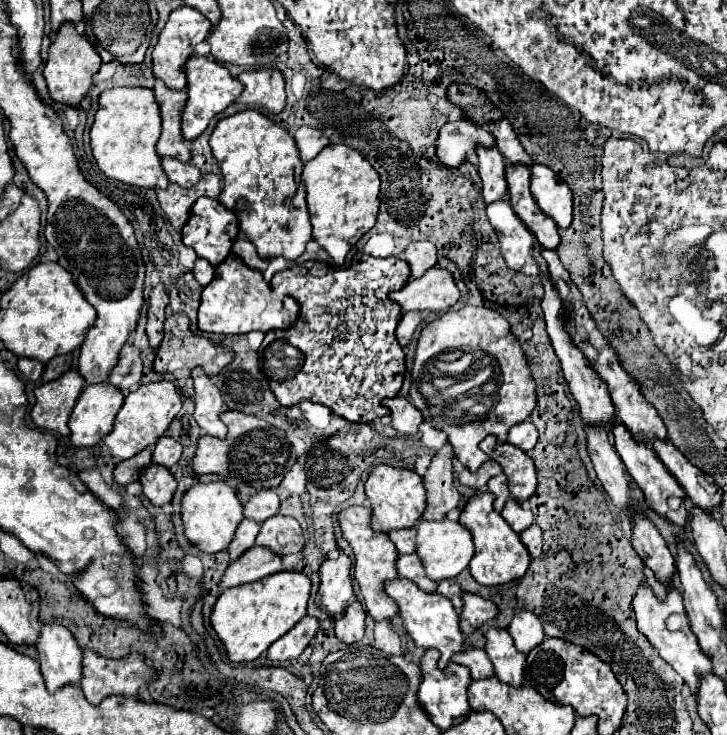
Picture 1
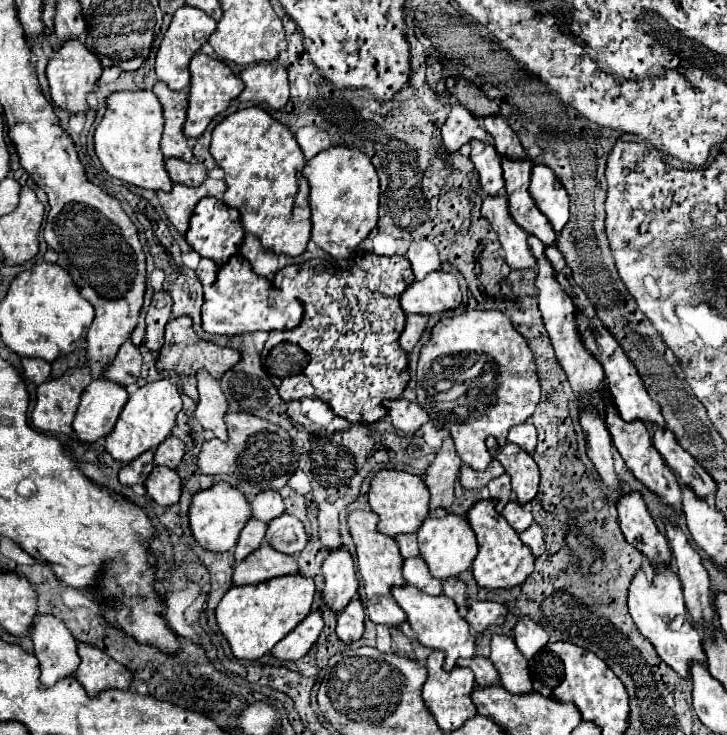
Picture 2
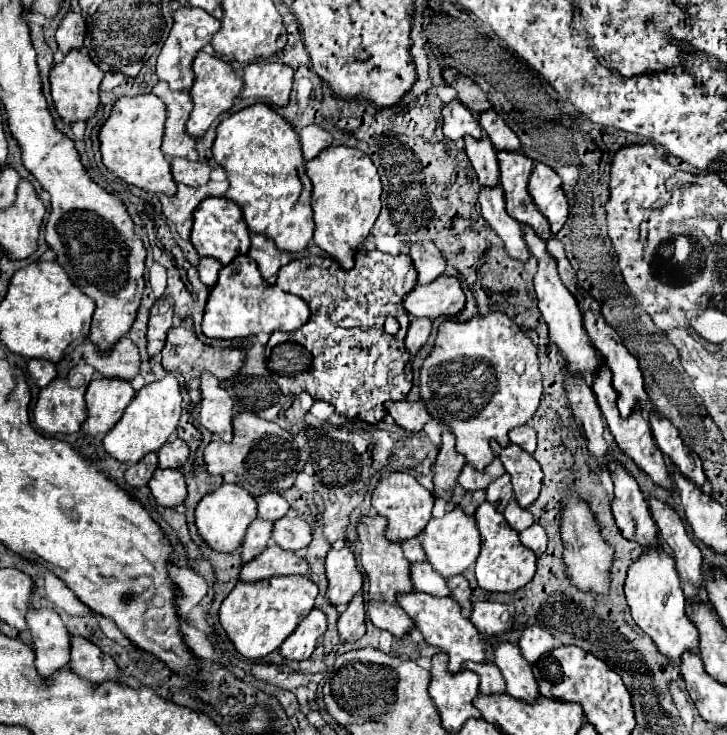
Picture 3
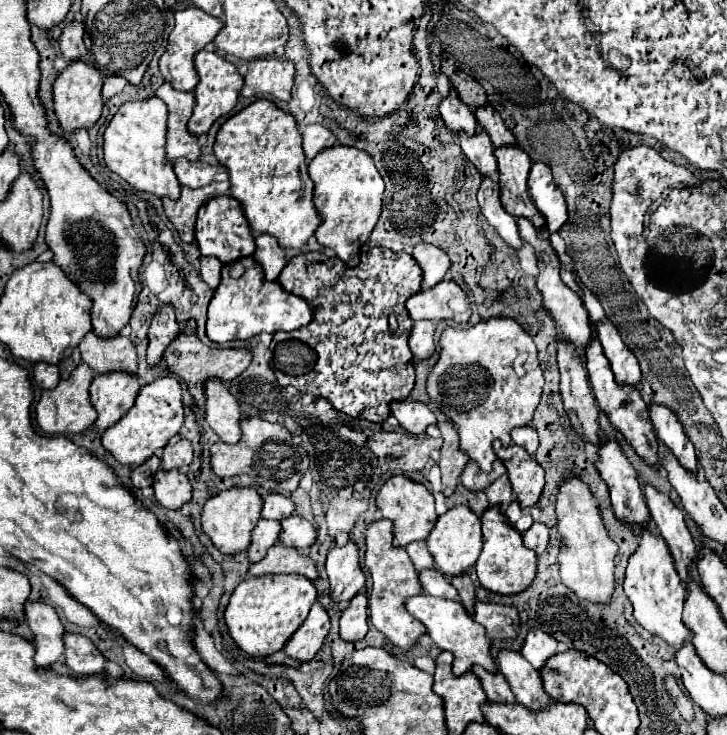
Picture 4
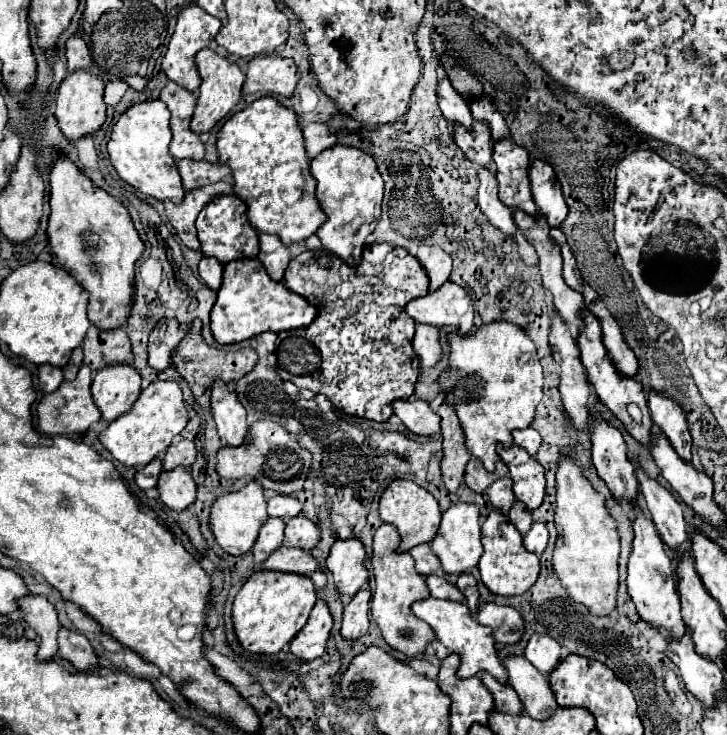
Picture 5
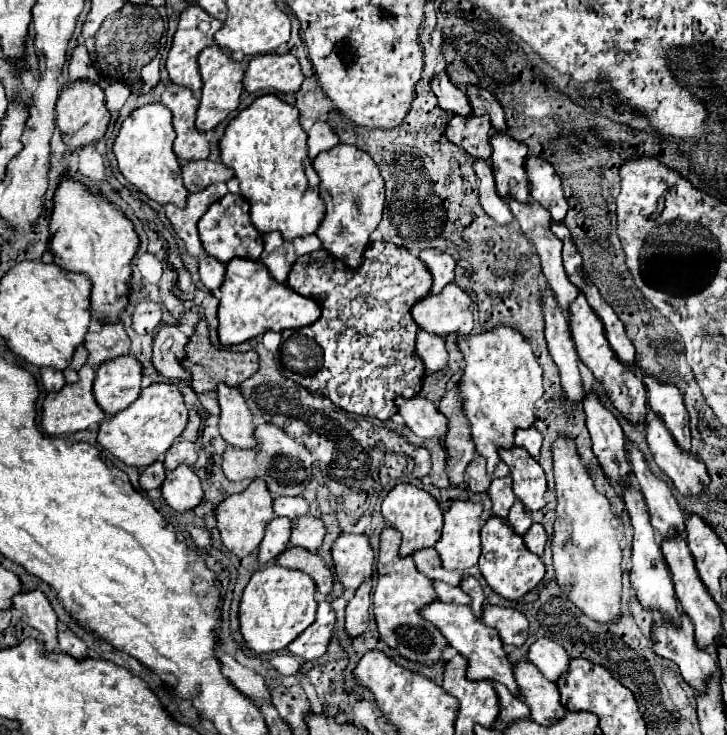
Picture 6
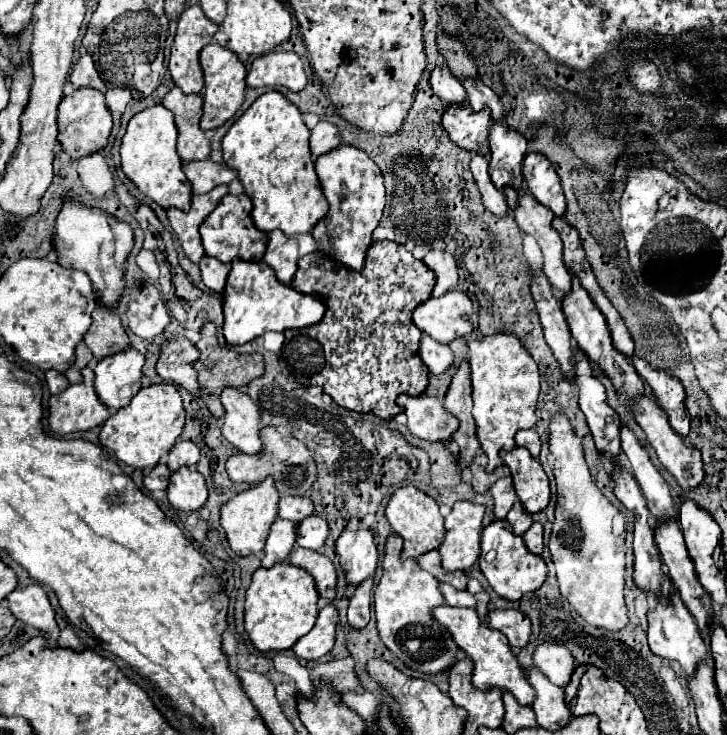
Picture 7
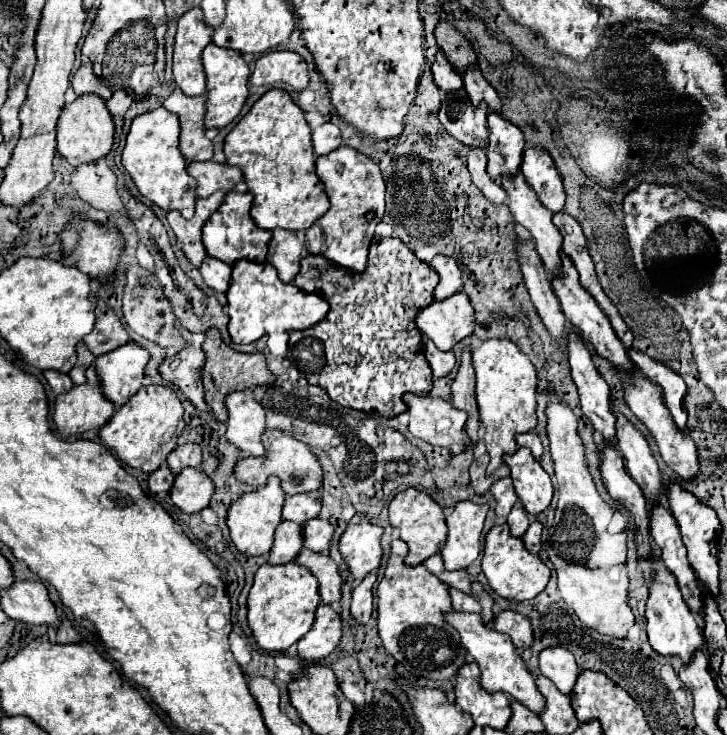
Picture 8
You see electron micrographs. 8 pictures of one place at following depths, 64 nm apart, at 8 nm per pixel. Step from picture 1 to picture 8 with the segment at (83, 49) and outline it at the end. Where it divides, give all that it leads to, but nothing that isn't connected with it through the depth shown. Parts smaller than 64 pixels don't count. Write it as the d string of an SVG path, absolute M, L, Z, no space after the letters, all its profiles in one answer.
M80 96L72 104L64 106L64 112L58 120L58 154L74 168L78 164L94 164L104 158L114 142L114 122L106 108L106 102L100 96Z

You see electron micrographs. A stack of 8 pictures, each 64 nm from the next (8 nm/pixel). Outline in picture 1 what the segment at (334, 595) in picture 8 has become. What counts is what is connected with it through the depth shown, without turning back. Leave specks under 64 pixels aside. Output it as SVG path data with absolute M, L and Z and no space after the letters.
M254 546L248 552L244 552L244 556L240 556L240 560L236 560L228 566L226 574L222 576L220 588L226 590L232 586L256 582L256 580L262 580L266 576L278 574L282 570L286 570L286 568L284 568L282 558L278 554L274 554L268 548Z

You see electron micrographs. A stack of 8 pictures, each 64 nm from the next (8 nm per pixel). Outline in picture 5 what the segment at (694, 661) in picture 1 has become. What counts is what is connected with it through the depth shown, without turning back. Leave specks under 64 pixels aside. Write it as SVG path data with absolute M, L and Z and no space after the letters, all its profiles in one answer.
M634 508L634 544L632 544L632 554L628 562L628 594L632 596L640 616L650 622L654 628L666 628L666 632L672 638L684 636L686 624L680 616L680 598L678 598L678 584L676 584L676 572L674 572L674 562L660 540L652 520L642 508Z

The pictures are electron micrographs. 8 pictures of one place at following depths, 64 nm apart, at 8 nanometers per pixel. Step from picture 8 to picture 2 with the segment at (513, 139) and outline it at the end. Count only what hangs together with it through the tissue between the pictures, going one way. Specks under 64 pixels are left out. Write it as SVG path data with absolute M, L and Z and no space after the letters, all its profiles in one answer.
M502 156L502 170L504 170L504 182L506 182L504 188L508 194L510 216L528 234L538 236L546 246L554 244L556 234L552 226L548 224L548 218L536 208L536 202L532 200L528 192L532 162L530 160L508 160L506 156Z

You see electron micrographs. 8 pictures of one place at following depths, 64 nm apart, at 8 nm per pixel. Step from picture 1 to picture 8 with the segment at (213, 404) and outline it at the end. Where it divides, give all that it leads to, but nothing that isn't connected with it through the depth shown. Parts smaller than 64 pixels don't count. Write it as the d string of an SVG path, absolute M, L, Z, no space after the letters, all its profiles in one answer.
M252 390L228 394L226 406L230 412L226 422L226 438L246 454L264 456L260 436L266 430L266 412L262 404L254 400Z

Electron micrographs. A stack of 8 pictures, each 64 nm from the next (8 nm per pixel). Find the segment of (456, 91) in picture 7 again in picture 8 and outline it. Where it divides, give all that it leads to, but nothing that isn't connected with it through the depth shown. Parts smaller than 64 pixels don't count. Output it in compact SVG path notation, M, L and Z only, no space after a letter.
M442 50L436 52L436 62L432 64L432 72L434 72L434 80L436 80L438 88L442 88L446 92L462 88L462 76L454 70L454 66L448 62L448 58Z

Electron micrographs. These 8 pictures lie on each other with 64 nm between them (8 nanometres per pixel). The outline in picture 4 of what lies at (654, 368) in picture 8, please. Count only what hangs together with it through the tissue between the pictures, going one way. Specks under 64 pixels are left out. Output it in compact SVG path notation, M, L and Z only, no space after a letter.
M652 404L650 406L650 420L656 428L658 438L664 442L664 446L678 458L680 464L684 464L684 468L688 468L690 472L696 474L694 446L688 440L678 416L672 410L668 410L666 406Z

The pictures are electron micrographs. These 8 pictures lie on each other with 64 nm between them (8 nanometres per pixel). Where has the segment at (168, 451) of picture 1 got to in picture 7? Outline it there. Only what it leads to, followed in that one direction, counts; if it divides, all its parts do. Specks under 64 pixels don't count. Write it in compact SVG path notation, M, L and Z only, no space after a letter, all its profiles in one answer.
M178 440L174 444L174 448L168 452L168 468L170 472L174 472L176 468L182 468L182 466L196 466L200 458L200 448L194 444L194 442L184 442L184 440Z

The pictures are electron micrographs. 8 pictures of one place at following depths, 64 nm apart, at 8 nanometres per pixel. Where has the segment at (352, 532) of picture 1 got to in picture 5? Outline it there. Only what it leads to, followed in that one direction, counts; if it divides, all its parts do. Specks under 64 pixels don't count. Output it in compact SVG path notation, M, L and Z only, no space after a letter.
M382 524L376 530L374 556L372 556L376 590L372 596L372 616L378 624L378 628L382 630L382 636L390 648L406 654L408 658L416 658L426 652L426 648L436 640L436 634L424 620L420 620L412 614L410 606L416 600L426 600L430 596L430 592L426 586L426 578L414 570L412 556L396 552L398 544L400 544L400 536L392 524Z

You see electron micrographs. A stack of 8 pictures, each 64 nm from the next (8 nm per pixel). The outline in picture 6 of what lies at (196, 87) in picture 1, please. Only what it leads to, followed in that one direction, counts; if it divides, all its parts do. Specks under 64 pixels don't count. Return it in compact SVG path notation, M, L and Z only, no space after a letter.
M208 46L200 52L198 56L200 64L200 74L202 74L202 100L198 108L198 118L196 118L196 128L200 132L214 130L222 120L228 118L230 112L234 112L240 106L240 96L242 96L242 78L244 70L240 62L236 62L230 54L226 54L220 46Z

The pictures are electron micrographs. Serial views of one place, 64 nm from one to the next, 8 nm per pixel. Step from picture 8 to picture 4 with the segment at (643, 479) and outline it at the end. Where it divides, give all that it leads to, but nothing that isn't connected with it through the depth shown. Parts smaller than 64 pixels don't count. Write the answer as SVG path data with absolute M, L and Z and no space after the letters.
M650 484L644 486L644 500L650 510L650 518L670 548L680 578L688 580L692 576L692 562L696 560L696 544L686 528L684 512L674 506L674 502L664 492Z

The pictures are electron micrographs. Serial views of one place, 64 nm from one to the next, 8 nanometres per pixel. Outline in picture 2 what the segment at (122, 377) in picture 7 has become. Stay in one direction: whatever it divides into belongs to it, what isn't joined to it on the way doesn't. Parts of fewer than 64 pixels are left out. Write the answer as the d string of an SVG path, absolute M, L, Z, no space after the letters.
M94 378L82 394L82 402L72 424L78 440L96 442L98 438L106 436L114 428L126 400L128 392L122 384L106 378Z

